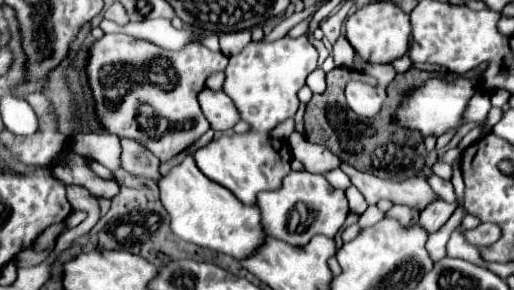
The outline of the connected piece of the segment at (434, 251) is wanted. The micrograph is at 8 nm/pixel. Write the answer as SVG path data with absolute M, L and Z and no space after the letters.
M460 207L460 209L452 215L452 219L448 221L448 225L444 225L440 231L436 231L436 233L432 233L432 235L428 237L426 249L428 249L428 255L432 257L432 261L440 261L442 257L446 257L446 243L448 243L448 239L450 239L450 233L458 227L458 223L462 221L462 217L464 217L464 207Z

